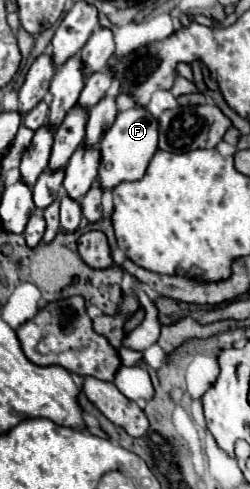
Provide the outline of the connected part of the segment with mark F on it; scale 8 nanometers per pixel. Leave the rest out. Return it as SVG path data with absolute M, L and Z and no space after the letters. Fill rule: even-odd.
M140 106L120 112L116 116L116 122L100 142L100 152L102 152L100 174L98 174L100 186L108 190L124 180L140 180L156 150L158 150L158 120L146 108Z

